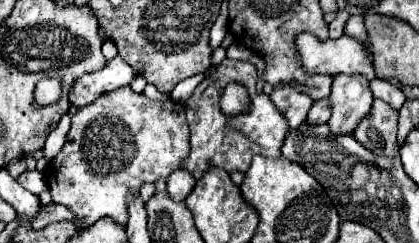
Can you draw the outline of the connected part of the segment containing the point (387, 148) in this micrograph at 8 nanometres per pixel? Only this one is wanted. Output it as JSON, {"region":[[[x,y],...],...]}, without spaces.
{"region":[[[375,100],[369,116],[357,126],[355,140],[377,156],[399,156],[397,112],[383,100]]]}

